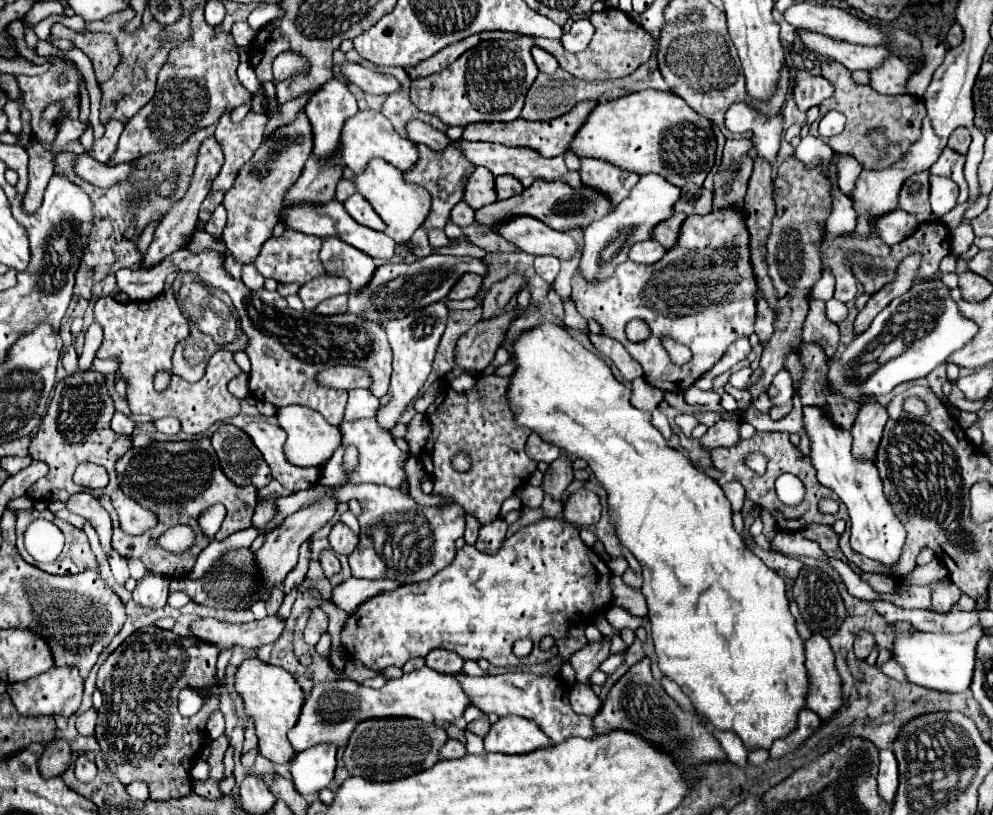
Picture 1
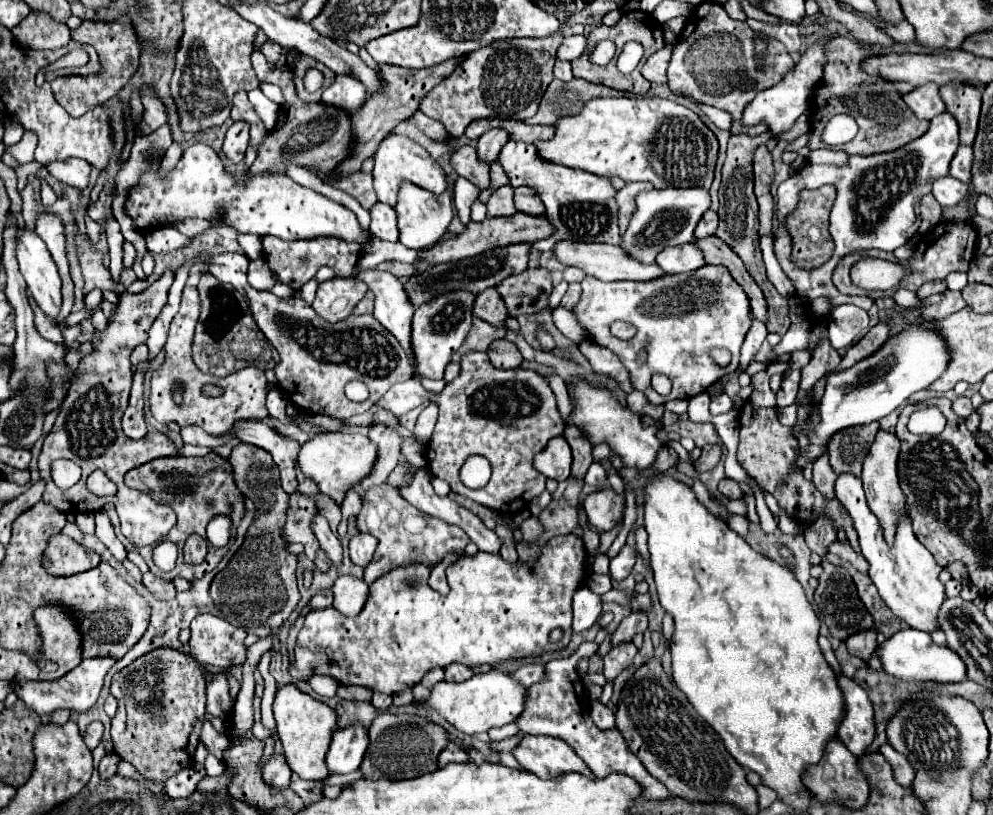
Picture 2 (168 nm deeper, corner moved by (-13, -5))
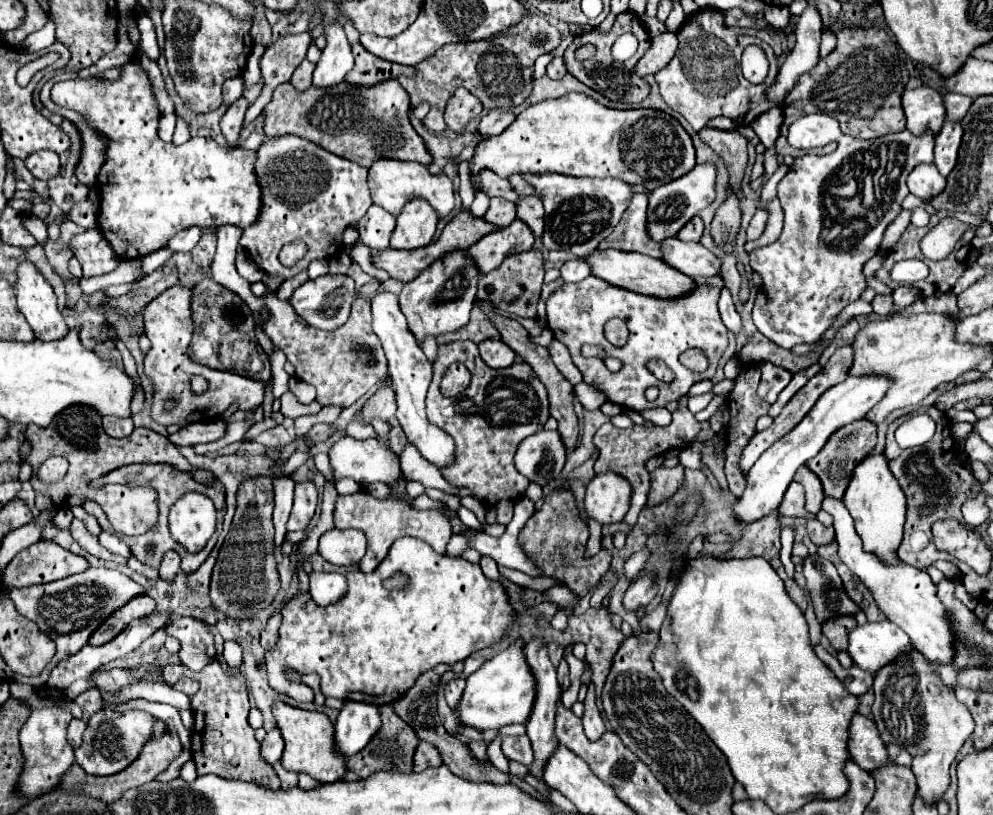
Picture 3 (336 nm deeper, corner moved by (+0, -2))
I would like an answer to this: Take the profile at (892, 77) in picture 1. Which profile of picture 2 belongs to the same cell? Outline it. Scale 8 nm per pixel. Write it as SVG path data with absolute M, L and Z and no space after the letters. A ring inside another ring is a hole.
M922 84L922 86L914 88L912 92L904 94L902 98L910 106L910 110L918 118L924 118L924 120L932 120L934 116L938 116L938 112L946 110L936 84Z

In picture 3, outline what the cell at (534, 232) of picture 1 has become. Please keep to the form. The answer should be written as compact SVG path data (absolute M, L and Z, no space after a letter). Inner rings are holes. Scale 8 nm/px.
M607 249L605 253L593 251L593 255L589 255L587 261L593 265L593 275L601 277L603 281L607 281L615 287L621 287L621 289L627 289L627 291L633 291L639 295L649 295L649 297L657 297L657 299L677 299L695 289L695 281L691 277L673 269L665 261L649 257L649 255L621 253L617 249Z

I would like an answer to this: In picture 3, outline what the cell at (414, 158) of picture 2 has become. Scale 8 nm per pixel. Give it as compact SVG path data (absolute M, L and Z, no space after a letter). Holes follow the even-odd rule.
M381 159L381 161L373 163L373 167L369 169L369 191L371 191L373 203L383 207L385 211L389 211L393 217L397 217L401 213L401 209L405 207L405 203L409 203L415 197L425 199L437 211L439 219L445 219L455 207L453 183L445 173L431 175L427 171L427 167L417 165L417 163L407 163L407 161Z

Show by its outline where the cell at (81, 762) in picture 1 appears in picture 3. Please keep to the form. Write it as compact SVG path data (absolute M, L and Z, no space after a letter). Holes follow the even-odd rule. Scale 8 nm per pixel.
M103 707L91 715L87 729L83 733L83 743L75 749L75 763L83 767L89 775L115 775L127 769L141 753L143 745L153 735L155 717L141 709L117 711L111 707Z

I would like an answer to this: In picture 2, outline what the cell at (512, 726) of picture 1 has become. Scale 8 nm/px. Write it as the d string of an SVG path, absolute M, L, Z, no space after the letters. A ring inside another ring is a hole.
M524 734L520 744L512 750L512 756L536 776L550 778L562 772L582 772L590 778L594 774L578 758L578 754L560 738L554 736L530 736Z

